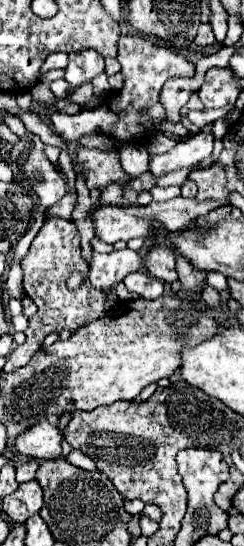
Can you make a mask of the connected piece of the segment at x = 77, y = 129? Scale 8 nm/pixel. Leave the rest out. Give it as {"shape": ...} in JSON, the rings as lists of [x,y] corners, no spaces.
{"shape":[[[122,34],[120,40],[118,40],[118,62],[120,62],[122,74],[124,74],[124,86],[122,86],[120,92],[110,94],[104,100],[104,104],[100,104],[94,110],[80,110],[78,114],[72,114],[72,116],[68,116],[64,112],[54,112],[50,116],[54,130],[66,142],[78,142],[80,136],[90,134],[90,132],[112,134],[122,142],[142,138],[144,132],[148,130],[148,124],[150,124],[150,118],[146,114],[142,114],[142,110],[146,110],[148,106],[158,102],[164,82],[172,76],[184,76],[184,78],[194,76],[194,64],[192,62],[188,62],[176,50],[166,48],[164,44],[156,46],[146,36],[126,36],[126,34]]]}

